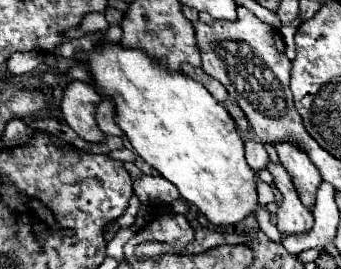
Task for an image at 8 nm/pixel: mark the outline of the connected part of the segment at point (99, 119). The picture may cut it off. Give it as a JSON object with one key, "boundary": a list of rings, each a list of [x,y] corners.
{"boundary":[[[106,97],[102,99],[102,103],[96,109],[96,123],[98,123],[98,129],[104,135],[122,137],[122,129],[116,127],[116,123],[114,123],[114,103],[110,99],[106,99]]]}

